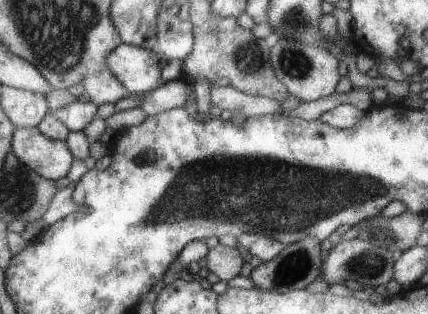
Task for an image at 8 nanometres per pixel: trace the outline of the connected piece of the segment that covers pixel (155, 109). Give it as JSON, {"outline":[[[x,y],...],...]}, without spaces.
{"outline":[[[183,80],[165,82],[161,87],[156,88],[148,95],[144,95],[138,107],[142,106],[149,116],[184,107],[188,97],[194,98],[195,84],[196,81],[193,81],[193,85],[190,86]]]}

